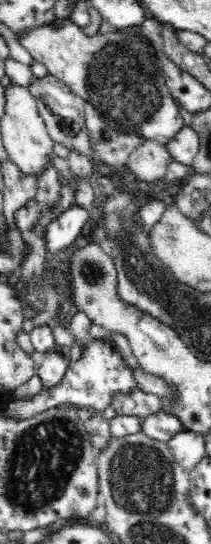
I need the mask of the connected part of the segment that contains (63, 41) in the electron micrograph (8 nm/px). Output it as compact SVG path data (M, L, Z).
M70 20L60 30L52 23L45 29L34 30L21 46L47 67L49 75L64 82L74 95L85 101L91 148L103 164L126 165L130 153L146 139L165 145L185 127L166 85L166 75L162 75L159 63L163 50L146 34L114 29L106 34L86 36Z

